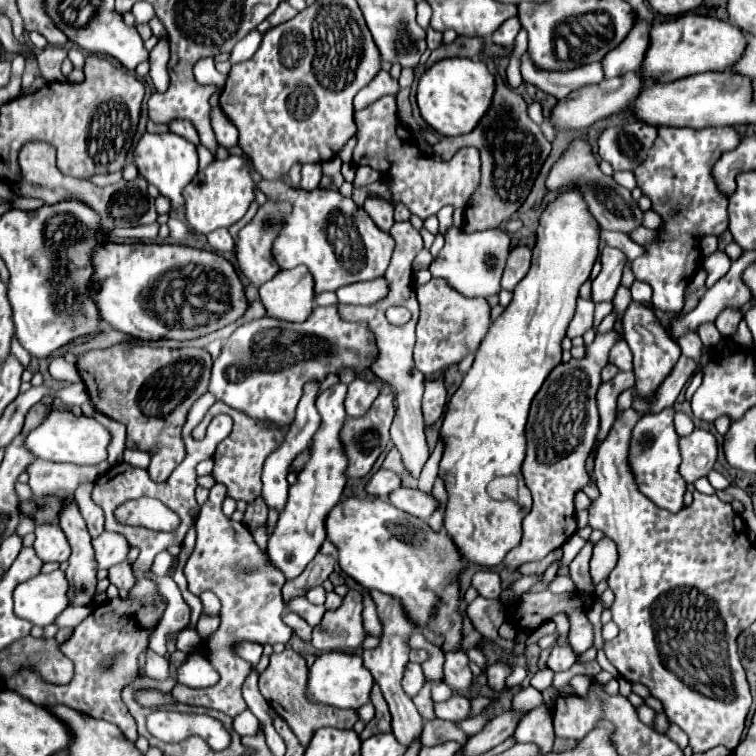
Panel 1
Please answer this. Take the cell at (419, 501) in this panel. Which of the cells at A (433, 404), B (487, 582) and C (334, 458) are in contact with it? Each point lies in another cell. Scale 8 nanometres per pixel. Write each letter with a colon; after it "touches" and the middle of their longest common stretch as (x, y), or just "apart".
A: apart
B: apart
C: apart

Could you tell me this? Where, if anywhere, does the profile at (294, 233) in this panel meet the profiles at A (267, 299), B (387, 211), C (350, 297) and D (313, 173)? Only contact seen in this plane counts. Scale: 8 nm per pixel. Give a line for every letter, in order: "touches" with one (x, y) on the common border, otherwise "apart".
A: touches (309, 273)
B: touches (373, 220)
C: touches (357, 282)
D: touches (307, 190)

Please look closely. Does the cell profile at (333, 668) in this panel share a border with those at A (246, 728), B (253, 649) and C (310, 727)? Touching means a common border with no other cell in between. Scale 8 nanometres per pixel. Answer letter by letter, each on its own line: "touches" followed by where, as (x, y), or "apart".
A: apart
B: apart
C: touches (320, 704)

